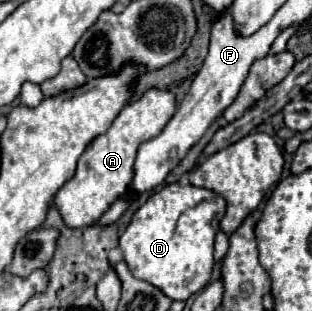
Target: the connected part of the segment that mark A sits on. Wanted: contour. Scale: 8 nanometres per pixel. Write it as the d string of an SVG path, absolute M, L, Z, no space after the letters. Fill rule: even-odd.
M147 90L141 98L129 102L113 120L111 128L97 136L81 154L75 176L55 194L55 206L67 228L85 228L103 216L103 212L129 188L135 176L135 156L143 142L161 134L175 112L175 96L167 90Z

